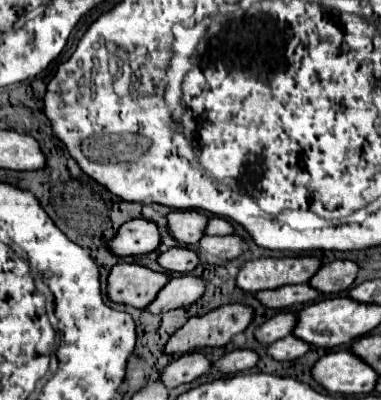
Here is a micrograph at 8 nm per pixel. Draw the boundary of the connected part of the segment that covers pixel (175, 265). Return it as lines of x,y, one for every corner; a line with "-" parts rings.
170,247
166,253
162,253
158,257
158,263
166,269
166,271
174,271
174,273
190,273
198,263
198,251
190,249
190,247

